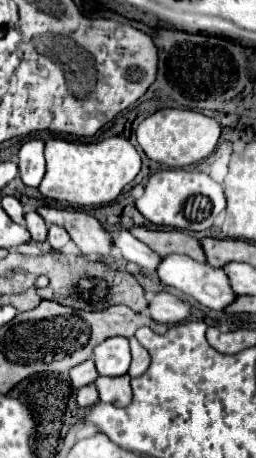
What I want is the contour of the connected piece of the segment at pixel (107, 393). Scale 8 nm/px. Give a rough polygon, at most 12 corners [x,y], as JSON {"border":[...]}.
{"border":[[128,374],[98,378],[102,402],[128,406],[132,388]]}

